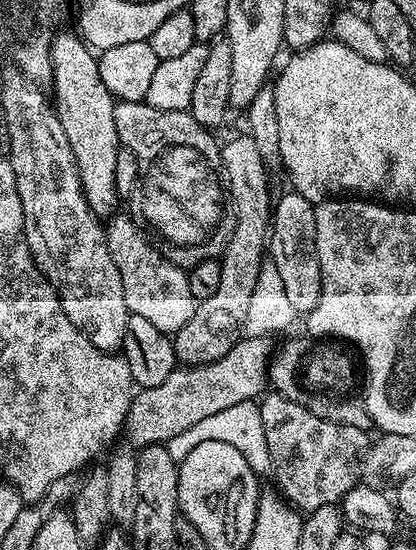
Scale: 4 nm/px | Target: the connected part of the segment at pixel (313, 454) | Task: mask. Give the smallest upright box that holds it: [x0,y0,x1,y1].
[258,392,370,512]

